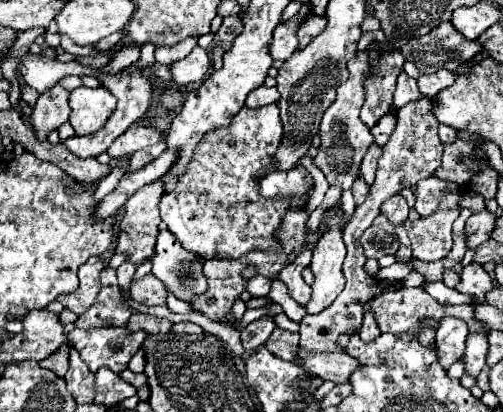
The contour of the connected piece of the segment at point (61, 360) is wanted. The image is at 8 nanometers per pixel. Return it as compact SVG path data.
M62 345L62 347L58 347L56 353L52 353L50 357L46 357L44 361L40 361L40 365L46 367L46 369L56 371L58 377L64 377L66 369L68 369L68 351L70 351L70 347Z

